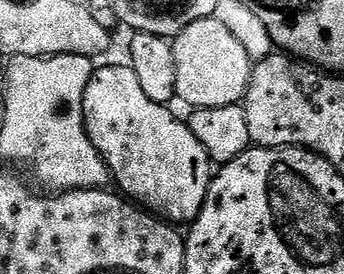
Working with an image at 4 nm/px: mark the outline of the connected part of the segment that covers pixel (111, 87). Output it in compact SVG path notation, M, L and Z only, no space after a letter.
M131 65L123 66L93 70L84 98L86 133L129 200L173 225L191 224L206 201L214 164L187 123L175 120L165 104L150 101Z

